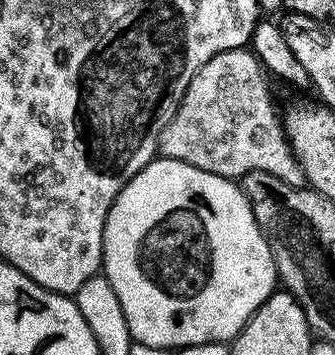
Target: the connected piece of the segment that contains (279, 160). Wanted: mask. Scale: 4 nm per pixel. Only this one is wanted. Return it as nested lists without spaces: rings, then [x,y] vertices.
[[[247,48],[215,53],[210,63],[202,66],[194,79],[190,79],[174,119],[170,119],[168,126],[160,132],[159,156],[178,159],[182,163],[190,163],[190,167],[229,179],[242,178],[250,171],[264,171],[266,175],[282,179],[282,183],[290,183],[290,187],[305,188],[304,172],[288,146],[288,136],[284,134],[281,114],[278,109],[276,113],[276,105],[272,102],[272,89],[268,81],[270,77],[264,66],[256,54]]]

